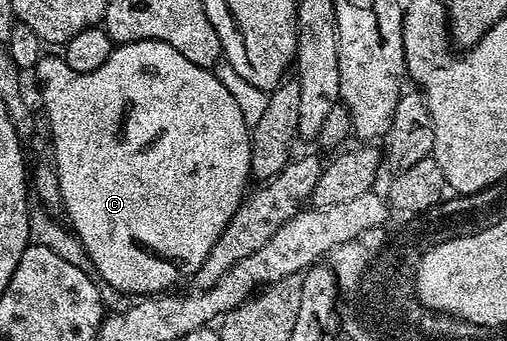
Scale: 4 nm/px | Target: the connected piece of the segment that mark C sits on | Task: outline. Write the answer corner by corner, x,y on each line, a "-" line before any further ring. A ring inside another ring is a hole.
130,41
113,48
110,59
98,67
98,71
79,73
66,67
63,56
41,56
36,64
34,76
40,80
40,97
44,100
44,113
48,116
48,129
52,132
52,153
56,156
54,168
58,175
60,205
68,216
67,224
71,232
82,243
86,255
90,255
95,276
105,286
117,289
120,293
140,293
136,295
159,295
177,288
179,281
192,279
203,261
210,255
214,243
218,242
223,229
245,199
249,188
252,164
252,134
238,103
230,96
230,91
218,83
215,72
198,67
186,59
170,43
161,41

